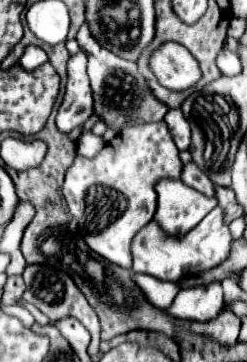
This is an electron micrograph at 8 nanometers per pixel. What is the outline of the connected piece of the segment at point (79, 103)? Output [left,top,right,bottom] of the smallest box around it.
[57,50,93,134]

